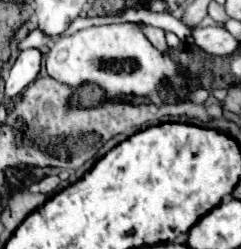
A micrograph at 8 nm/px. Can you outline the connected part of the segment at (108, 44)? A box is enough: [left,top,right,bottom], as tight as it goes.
[46,24,178,100]

